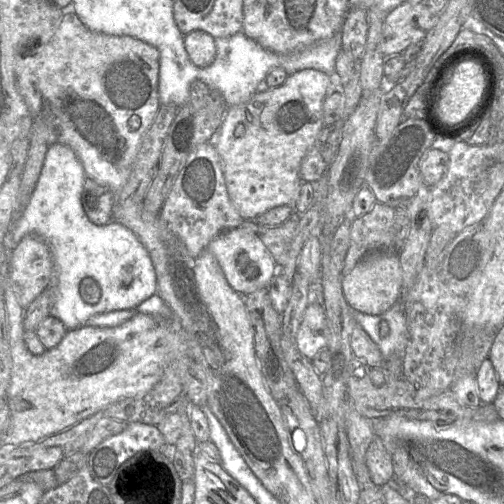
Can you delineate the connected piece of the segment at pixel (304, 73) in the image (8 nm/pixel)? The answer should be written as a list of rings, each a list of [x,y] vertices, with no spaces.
[[[303,69],[288,75],[285,82],[278,87],[267,88],[264,86],[264,84],[262,84],[258,88],[258,91],[253,94],[250,100],[246,103],[227,107],[221,125],[219,129],[214,133],[213,144],[223,162],[224,177],[228,196],[244,220],[254,220],[259,215],[277,206],[293,205],[294,207],[300,194],[301,185],[303,183],[299,175],[301,162],[324,127],[322,121],[323,102],[328,93],[334,92],[330,90],[330,84],[331,77],[326,73],[316,69]]]

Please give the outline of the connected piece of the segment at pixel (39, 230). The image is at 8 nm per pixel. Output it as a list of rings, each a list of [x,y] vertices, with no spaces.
[[[60,143],[50,145],[29,202],[3,241],[4,248],[10,252],[24,236],[32,233],[48,243],[54,260],[55,284],[55,300],[50,315],[61,320],[68,331],[84,326],[94,315],[135,308],[157,293],[154,266],[136,235],[114,220],[105,225],[95,225],[86,216],[81,203],[85,178],[83,166],[71,148]]]

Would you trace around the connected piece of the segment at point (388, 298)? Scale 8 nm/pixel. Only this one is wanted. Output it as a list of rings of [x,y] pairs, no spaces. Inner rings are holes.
[[[396,252],[364,254],[347,275],[342,275],[344,297],[353,309],[369,315],[381,315],[400,301],[402,269]]]

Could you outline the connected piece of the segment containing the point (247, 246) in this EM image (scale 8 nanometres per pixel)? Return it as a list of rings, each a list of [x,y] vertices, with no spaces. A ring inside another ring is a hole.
[[[241,227],[220,233],[209,242],[206,250],[216,258],[232,289],[243,296],[268,287],[278,270],[263,242]]]

